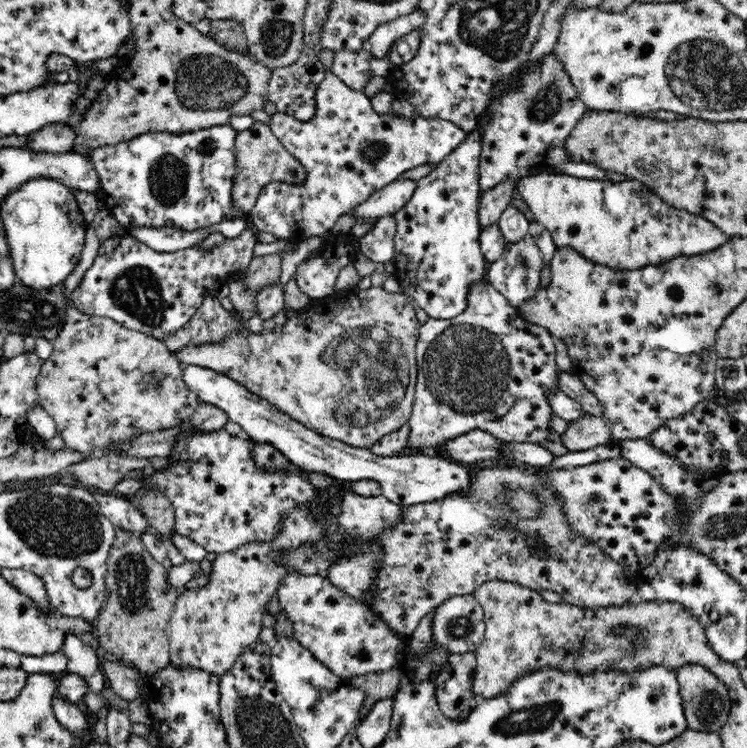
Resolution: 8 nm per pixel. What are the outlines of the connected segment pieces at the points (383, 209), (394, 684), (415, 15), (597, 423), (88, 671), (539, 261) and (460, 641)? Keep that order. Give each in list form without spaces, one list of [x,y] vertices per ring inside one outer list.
[[[396,179],[385,186],[384,189],[373,192],[368,200],[361,202],[348,213],[354,217],[368,217],[376,220],[381,216],[389,216],[404,206],[404,202],[413,194],[414,182],[404,179]]]
[[[392,667],[384,672],[372,672],[347,680],[352,688],[360,688],[365,692],[359,720],[362,720],[372,710],[378,700],[393,698],[400,685],[400,674],[398,667]]]
[[[416,9],[414,12],[406,14],[406,16],[400,16],[396,20],[392,20],[392,22],[380,24],[368,40],[370,54],[373,54],[376,58],[386,59],[394,42],[398,38],[406,36],[409,32],[420,29],[424,20],[426,20],[426,13]]]
[[[584,412],[582,418],[568,421],[568,429],[561,434],[562,445],[568,451],[580,452],[591,450],[606,444],[611,439],[610,428],[602,417]]]
[[[68,633],[64,639],[63,651],[68,656],[68,672],[84,677],[88,683],[88,692],[100,694],[108,684],[101,670],[101,662],[91,645],[83,644],[80,637]]]
[[[528,233],[522,240],[515,243],[507,243],[503,255],[487,268],[486,280],[501,292],[511,306],[519,309],[524,306],[524,301],[535,297],[535,292],[540,288],[540,272],[544,260],[540,249],[534,243],[534,237]]]
[[[473,594],[448,597],[433,609],[431,638],[452,654],[474,653],[485,635],[481,604]]]

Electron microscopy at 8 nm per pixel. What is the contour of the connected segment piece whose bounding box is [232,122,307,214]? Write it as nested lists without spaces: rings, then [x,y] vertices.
[[[254,122],[252,126],[236,134],[234,152],[236,153],[236,176],[232,186],[232,205],[235,210],[251,212],[260,191],[271,182],[285,182],[292,187],[299,187],[306,180],[306,169],[294,156],[288,153],[278,137],[265,123]]]

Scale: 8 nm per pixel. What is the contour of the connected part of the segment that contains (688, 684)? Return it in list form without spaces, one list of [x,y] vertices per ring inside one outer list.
[[[684,664],[676,671],[688,729],[700,732],[719,731],[727,723],[731,711],[731,700],[726,685],[720,682],[718,676],[699,664]]]

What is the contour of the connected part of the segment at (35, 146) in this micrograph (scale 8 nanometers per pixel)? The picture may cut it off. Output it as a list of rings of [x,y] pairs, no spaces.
[[[67,122],[48,124],[38,132],[28,134],[26,148],[34,152],[67,153],[75,152],[78,143],[76,127]]]

